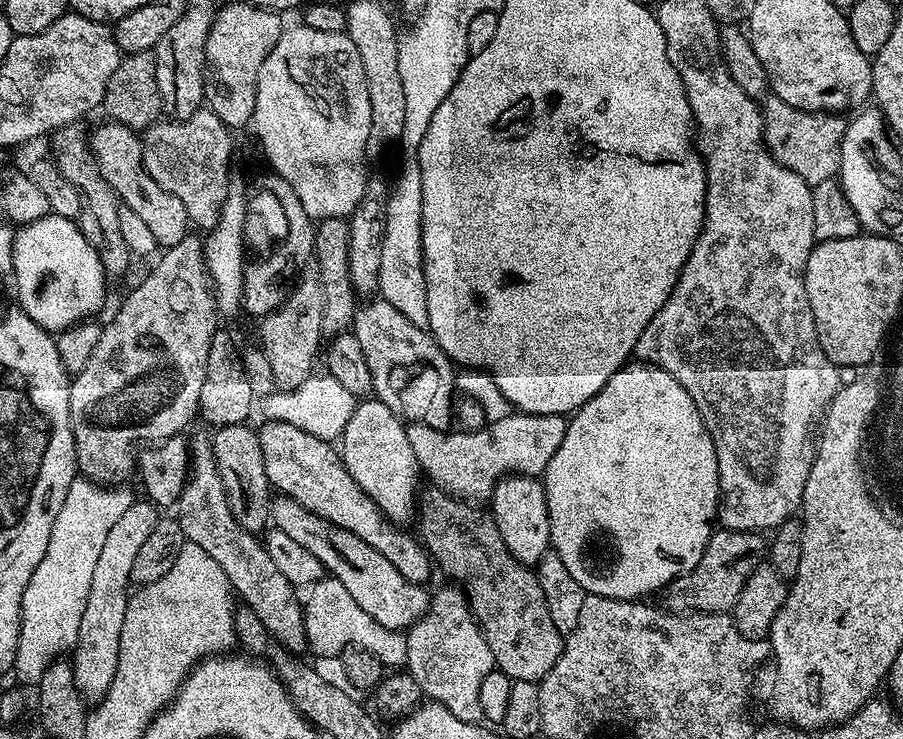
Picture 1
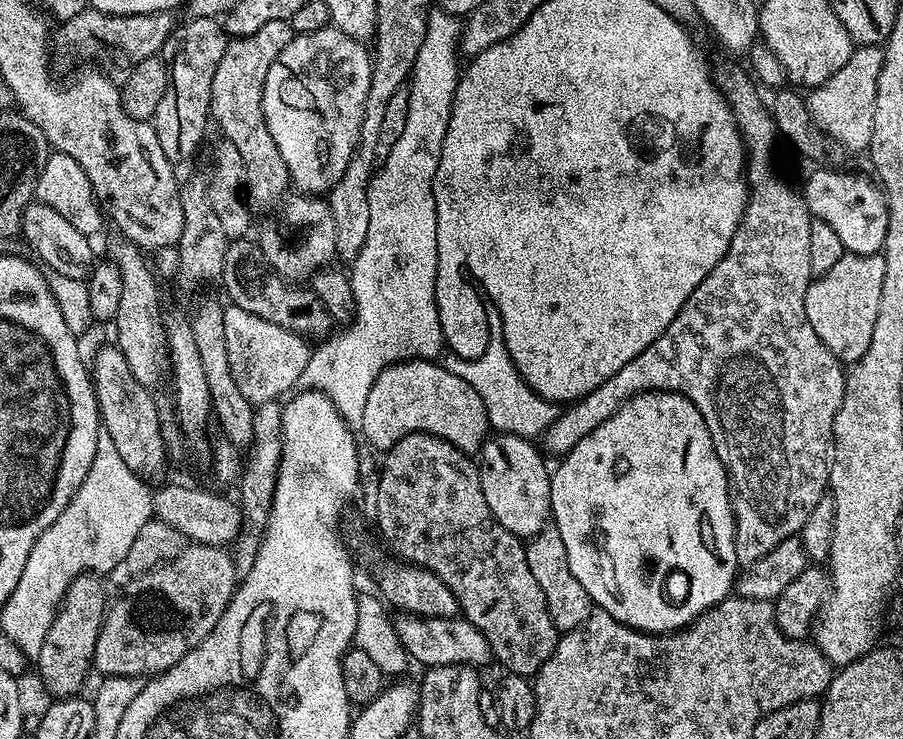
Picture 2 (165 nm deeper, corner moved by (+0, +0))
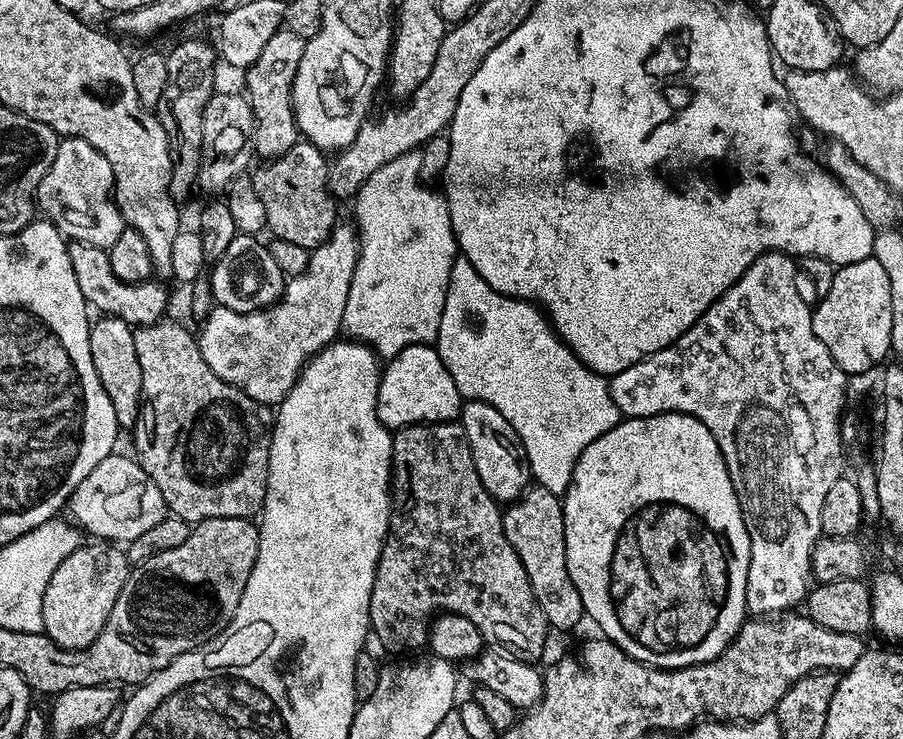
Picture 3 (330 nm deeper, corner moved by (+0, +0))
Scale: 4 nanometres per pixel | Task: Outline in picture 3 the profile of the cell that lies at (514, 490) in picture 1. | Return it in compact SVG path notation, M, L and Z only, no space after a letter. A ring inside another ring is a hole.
M475 398L463 401L458 422L464 427L464 441L470 446L470 454L474 454L474 467L478 469L478 478L482 478L482 486L486 486L488 493L498 502L519 500L533 479L522 438L518 438L514 426L510 426L494 406Z

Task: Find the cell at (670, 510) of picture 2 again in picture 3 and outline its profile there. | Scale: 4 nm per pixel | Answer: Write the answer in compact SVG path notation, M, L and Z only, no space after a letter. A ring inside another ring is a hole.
M667 412L621 419L620 423L606 430L602 438L594 438L594 442L582 450L568 488L564 491L562 503L566 526L566 566L574 586L578 586L578 594L582 594L582 606L587 619L592 619L604 631L601 632L603 639L614 641L630 658L655 668L685 668L705 664L718 658L718 654L730 646L749 615L746 606L746 574L750 570L750 534L746 530L738 494L722 458L722 450L718 450L714 434L710 434L710 430L706 430L698 418L681 412Z

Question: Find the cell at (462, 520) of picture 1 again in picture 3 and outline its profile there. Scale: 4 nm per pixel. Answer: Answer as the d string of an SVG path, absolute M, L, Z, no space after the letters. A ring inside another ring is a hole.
M459 422L442 424L411 424L392 432L392 517L388 520L388 537L384 539L382 554L376 563L376 577L370 594L370 610L368 623L370 632L382 638L382 645L388 654L400 652L403 648L423 649L426 644L426 622L433 618L453 612L462 618L470 618L474 626L484 635L485 641L499 646L505 652L512 652L520 660L539 661L544 652L544 643L548 640L550 625L546 614L542 614L542 606L538 606L538 598L534 598L534 590L530 590L530 578L526 578L526 570L522 566L522 558L514 554L514 546L504 533L504 513L501 505L482 486L482 478L478 478L478 469L474 467L474 454L470 454L470 446L464 441L464 427Z

